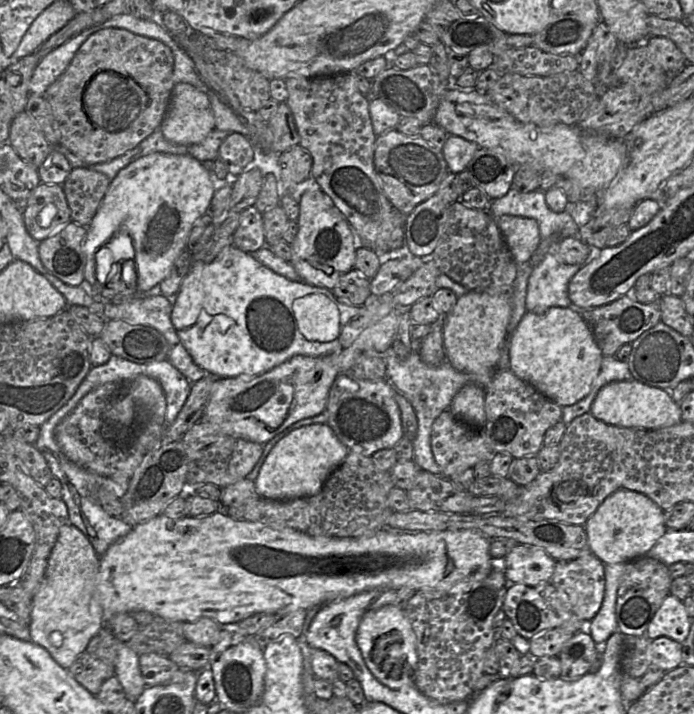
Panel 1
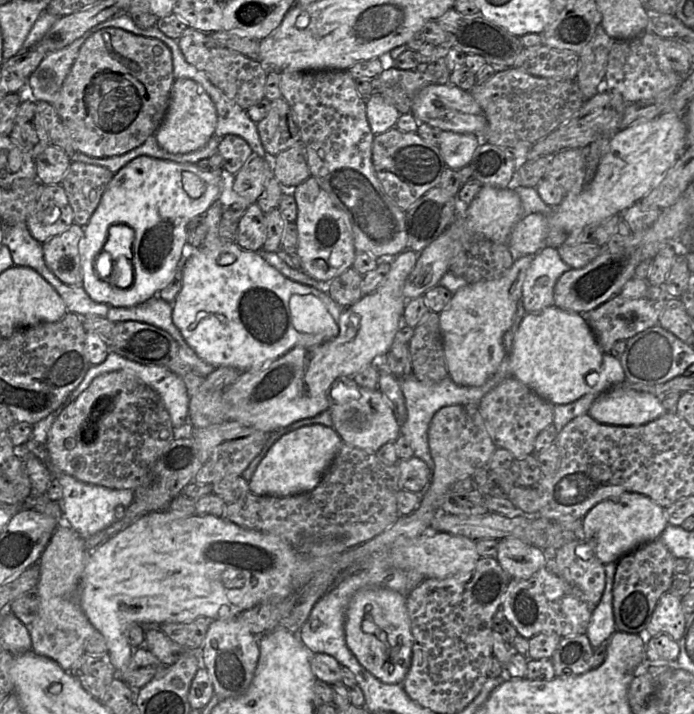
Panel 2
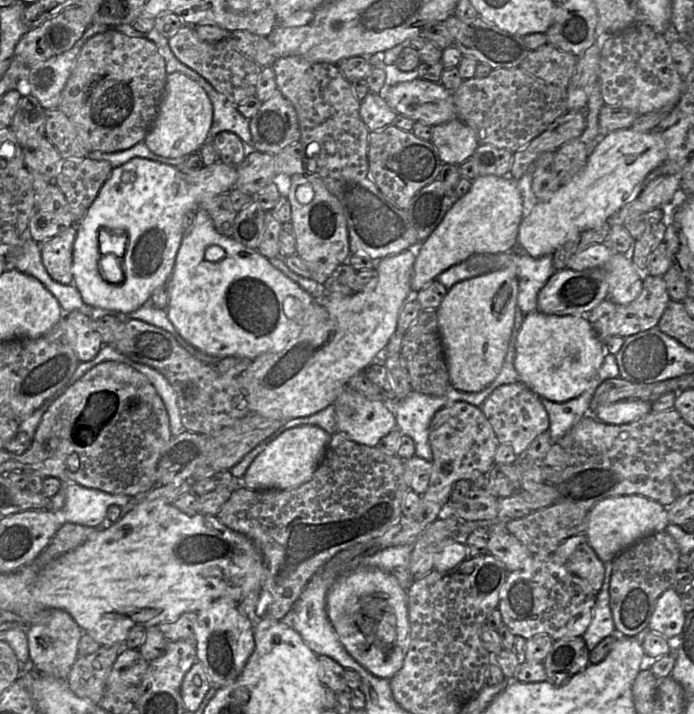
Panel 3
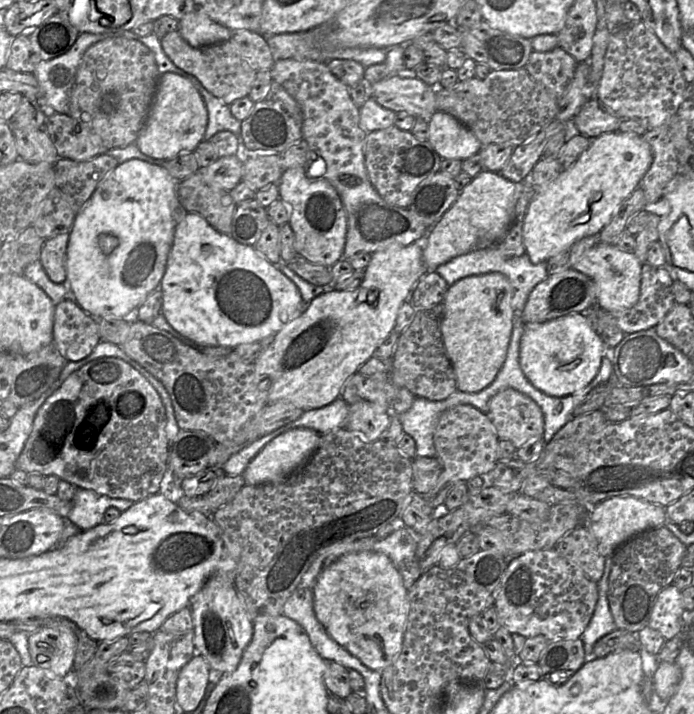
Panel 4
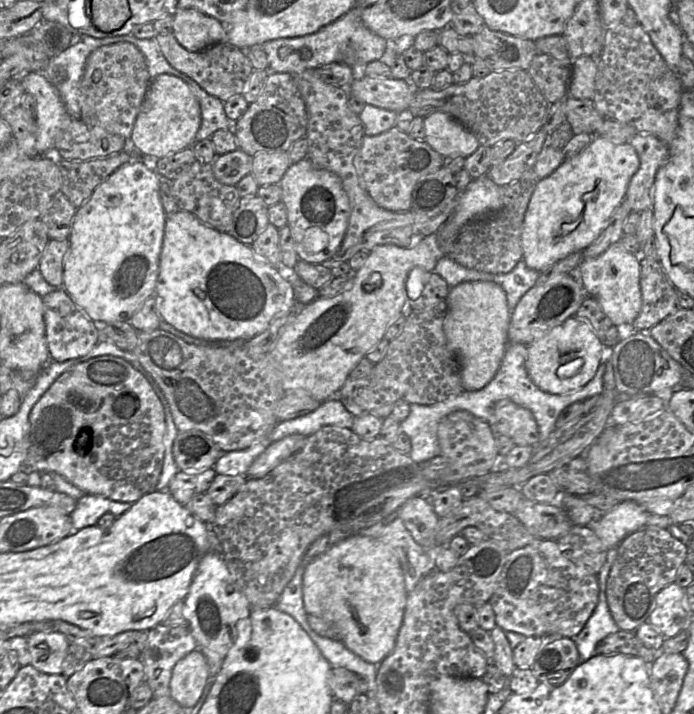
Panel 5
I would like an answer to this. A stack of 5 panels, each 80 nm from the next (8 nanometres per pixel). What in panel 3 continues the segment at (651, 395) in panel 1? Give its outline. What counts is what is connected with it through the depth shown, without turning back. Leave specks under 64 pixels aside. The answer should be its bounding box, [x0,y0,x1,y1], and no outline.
[591,400,651,425]

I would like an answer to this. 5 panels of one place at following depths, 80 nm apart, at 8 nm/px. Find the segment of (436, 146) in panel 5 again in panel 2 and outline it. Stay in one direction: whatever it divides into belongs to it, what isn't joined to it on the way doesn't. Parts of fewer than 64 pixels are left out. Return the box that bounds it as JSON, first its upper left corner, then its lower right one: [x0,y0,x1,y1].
[438,131,482,170]

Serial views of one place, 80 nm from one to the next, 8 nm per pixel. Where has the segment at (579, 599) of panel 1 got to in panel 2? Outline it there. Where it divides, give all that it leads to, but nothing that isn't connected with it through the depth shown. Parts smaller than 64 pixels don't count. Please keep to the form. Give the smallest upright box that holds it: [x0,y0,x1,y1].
[545,539,605,612]

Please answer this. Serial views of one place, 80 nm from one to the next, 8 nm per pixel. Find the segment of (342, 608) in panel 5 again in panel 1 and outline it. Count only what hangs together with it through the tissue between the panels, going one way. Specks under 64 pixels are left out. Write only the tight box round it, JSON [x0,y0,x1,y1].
[356,604,417,689]

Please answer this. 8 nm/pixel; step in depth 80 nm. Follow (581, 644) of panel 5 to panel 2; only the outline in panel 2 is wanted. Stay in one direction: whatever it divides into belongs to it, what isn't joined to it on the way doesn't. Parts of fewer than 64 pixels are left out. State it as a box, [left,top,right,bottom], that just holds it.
[586,562,618,648]

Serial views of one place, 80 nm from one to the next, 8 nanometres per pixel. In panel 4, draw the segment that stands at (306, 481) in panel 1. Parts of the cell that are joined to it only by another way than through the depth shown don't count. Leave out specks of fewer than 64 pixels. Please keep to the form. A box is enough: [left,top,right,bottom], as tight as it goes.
[242,428,321,485]

